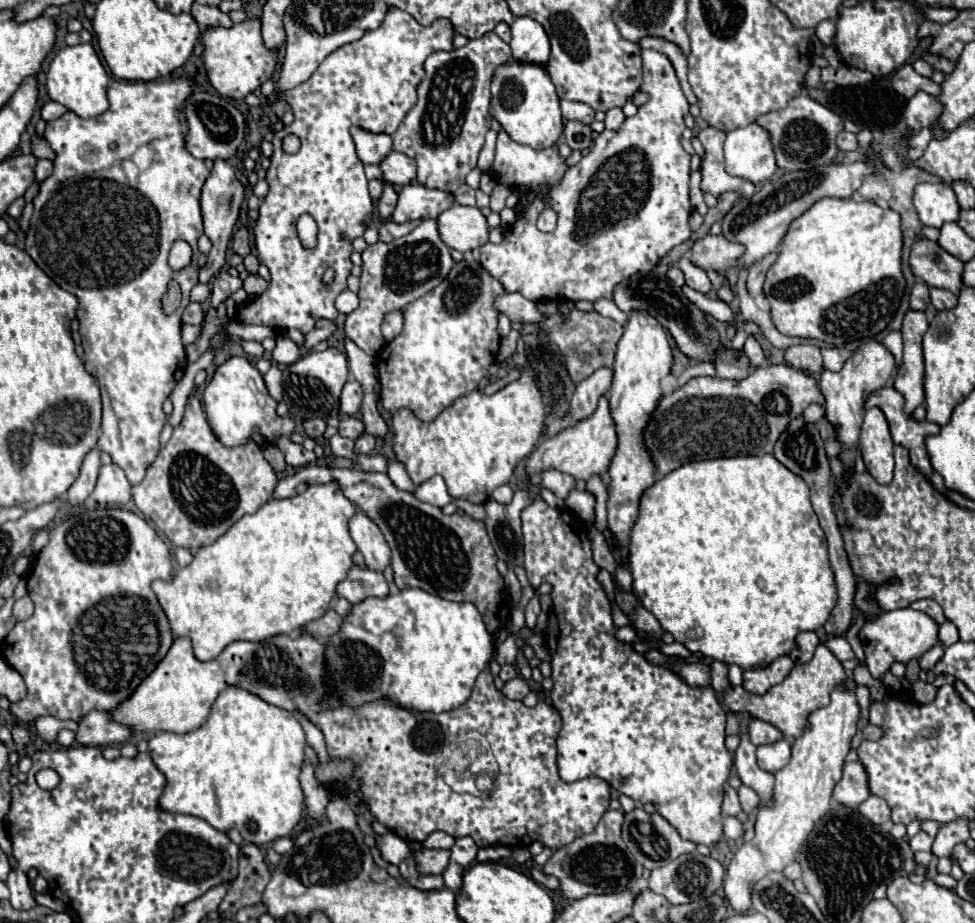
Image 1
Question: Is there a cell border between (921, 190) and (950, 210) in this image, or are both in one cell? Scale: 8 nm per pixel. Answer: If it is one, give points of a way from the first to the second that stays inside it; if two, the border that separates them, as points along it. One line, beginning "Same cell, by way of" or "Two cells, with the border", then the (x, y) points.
Same cell, by way of (934, 205)

